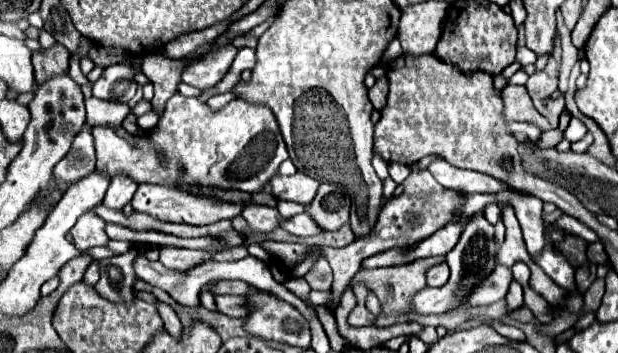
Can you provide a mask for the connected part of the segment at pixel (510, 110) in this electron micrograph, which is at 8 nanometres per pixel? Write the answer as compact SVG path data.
M507 84L503 90L501 90L501 96L503 96L503 116L505 118L519 118L521 122L533 122L537 124L541 130L549 130L549 122L547 118L543 118L533 102L531 102L531 96L527 92L525 86L515 86L515 84Z

